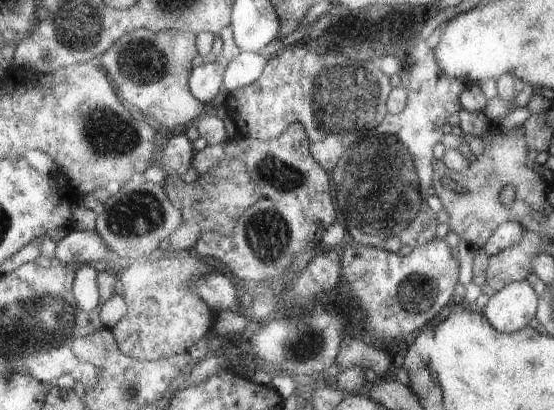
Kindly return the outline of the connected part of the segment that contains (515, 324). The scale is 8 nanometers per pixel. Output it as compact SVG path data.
M526 280L512 282L489 293L480 312L492 329L512 333L526 327L534 317L537 294Z

